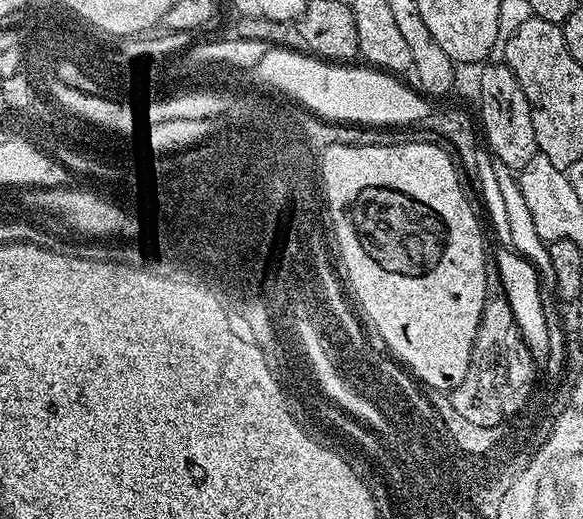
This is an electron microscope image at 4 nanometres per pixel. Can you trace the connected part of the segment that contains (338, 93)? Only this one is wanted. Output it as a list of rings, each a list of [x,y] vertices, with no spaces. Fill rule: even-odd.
[[[270,47],[253,72],[263,83],[283,93],[280,95],[289,97],[329,122],[403,128],[416,125],[430,115],[428,99],[416,89],[413,91],[399,82],[398,77],[367,66],[349,67],[353,66],[323,61],[320,57],[299,50]],[[345,88],[353,88],[353,92],[349,92],[353,100],[345,100]]]

